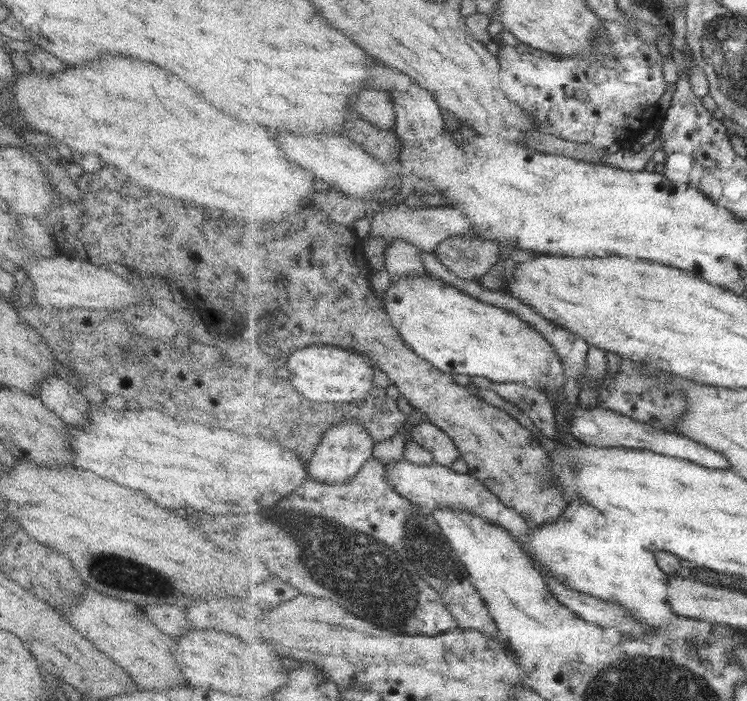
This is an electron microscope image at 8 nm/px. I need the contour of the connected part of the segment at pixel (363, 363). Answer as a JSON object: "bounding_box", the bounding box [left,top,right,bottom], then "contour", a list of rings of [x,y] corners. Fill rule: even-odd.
{"bounding_box":[283,345,375,403],"contour":[[[313,345],[308,347],[301,347],[301,350],[297,350],[295,354],[291,354],[291,358],[287,358],[283,362],[289,362],[289,370],[291,374],[289,378],[295,387],[305,395],[309,400],[320,403],[368,403],[369,392],[375,388],[375,382],[373,382],[373,370],[372,364],[365,356],[347,350],[335,345]]]}

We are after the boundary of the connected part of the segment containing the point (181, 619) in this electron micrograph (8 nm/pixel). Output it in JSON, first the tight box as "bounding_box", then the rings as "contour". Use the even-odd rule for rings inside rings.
{"bounding_box":[141,604,193,638],"contour":[[[151,604],[141,606],[142,612],[147,618],[166,635],[172,638],[185,634],[193,629],[191,621],[185,617],[182,607],[163,604]]]}

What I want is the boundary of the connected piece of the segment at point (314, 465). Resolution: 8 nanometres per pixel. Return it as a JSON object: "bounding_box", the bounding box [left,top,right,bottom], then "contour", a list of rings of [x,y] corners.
{"bounding_box":[307,420,376,484],"contour":[[[345,420],[329,429],[327,435],[317,446],[313,458],[307,463],[309,477],[319,482],[327,482],[327,484],[347,484],[373,457],[376,443],[367,434],[363,422],[357,422],[357,420]]]}

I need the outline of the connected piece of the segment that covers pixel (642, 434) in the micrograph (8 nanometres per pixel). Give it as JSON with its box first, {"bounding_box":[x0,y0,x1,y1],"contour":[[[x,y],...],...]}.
{"bounding_box":[570,404,731,469],"contour":[[[579,404],[571,412],[570,434],[581,444],[605,448],[633,448],[635,450],[653,451],[660,455],[682,458],[710,469],[731,469],[731,461],[723,455],[703,444],[674,433],[672,430],[655,428],[629,416],[619,414],[615,410],[601,408],[598,404],[591,409],[583,409]]]}

